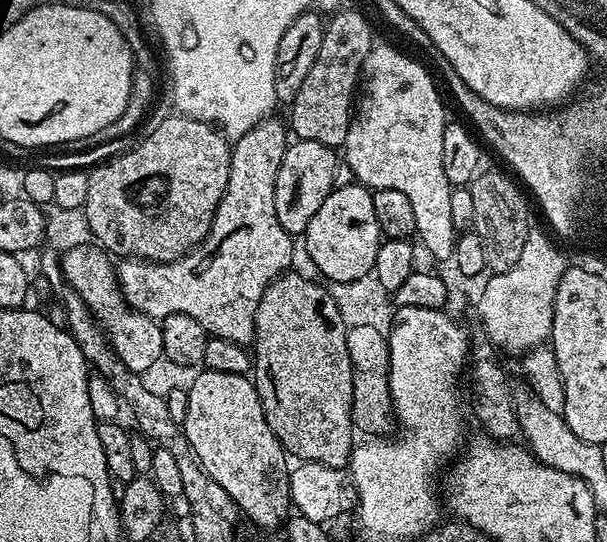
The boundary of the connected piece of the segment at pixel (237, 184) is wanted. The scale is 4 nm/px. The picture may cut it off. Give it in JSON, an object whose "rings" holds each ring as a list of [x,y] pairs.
{"rings":[[[274,119],[262,120],[248,134],[233,141],[226,193],[208,234],[187,256],[167,264],[126,258],[117,265],[118,286],[131,308],[159,322],[172,314],[188,314],[188,318],[196,318],[210,336],[228,338],[228,342],[243,346],[253,345],[254,319],[260,300],[274,279],[287,271],[294,260],[295,237],[286,232],[284,226],[280,226],[280,218],[276,218],[276,174],[280,174],[280,162],[284,162],[288,147],[288,128],[283,121],[281,124]]]}

